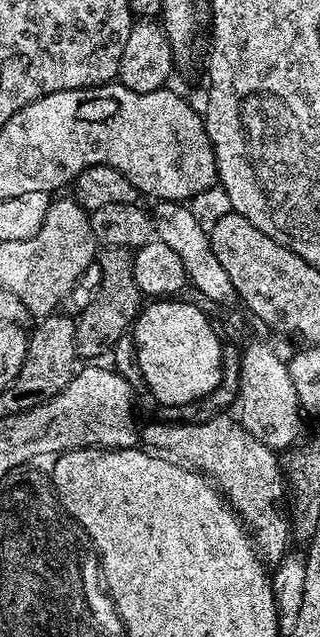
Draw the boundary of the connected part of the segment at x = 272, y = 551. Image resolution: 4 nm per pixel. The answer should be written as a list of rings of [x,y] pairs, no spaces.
[[[214,416],[199,424],[150,424],[147,428],[145,425],[140,432],[140,444],[143,449],[165,454],[212,478],[227,504],[245,524],[254,547],[267,565],[278,564],[291,551],[292,525],[279,453],[252,438],[235,417],[233,420],[230,416]]]

